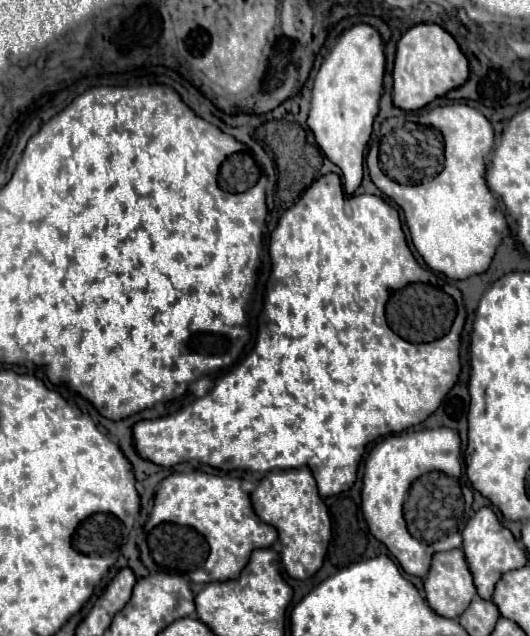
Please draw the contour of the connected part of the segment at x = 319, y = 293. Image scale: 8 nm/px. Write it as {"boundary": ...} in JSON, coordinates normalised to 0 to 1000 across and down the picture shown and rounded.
{"boundary":[[[617,272],[617,275],[602,278],[572,303],[572,310],[530,338],[523,360],[511,366],[508,401],[511,401],[515,420],[511,420],[511,436],[504,442],[504,464],[500,464],[496,489],[485,498],[485,514],[481,514],[481,508],[462,508],[462,517],[470,517],[470,542],[462,542],[462,549],[455,552],[455,561],[447,561],[447,568],[432,577],[428,586],[421,586],[417,593],[406,596],[404,608],[394,621],[372,627],[368,634],[357,634],[353,640],[338,643],[326,653],[300,656],[289,662],[262,662],[251,671],[255,703],[270,722],[281,722],[304,734],[326,734],[349,722],[372,722],[372,725],[398,731],[406,737],[417,737],[417,741],[466,737],[466,741],[492,741],[492,744],[515,741],[515,737],[560,737],[560,734],[579,731],[598,753],[606,781],[640,778],[666,766],[666,759],[674,753],[674,731],[685,719],[692,697],[708,693],[711,687],[734,684],[734,681],[753,681],[753,678],[764,678],[768,671],[791,668],[798,659],[806,659],[828,640],[836,624],[858,605],[858,599],[870,586],[866,542],[870,542],[870,520],[874,520],[879,492],[862,492],[862,484],[872,486],[874,483],[866,473],[866,461],[847,454],[851,448],[840,448],[834,451],[836,454],[809,448],[821,439],[821,429],[794,423],[794,417],[775,401],[775,395],[768,388],[764,366],[757,360],[757,344],[753,344],[749,329],[738,325],[726,313],[708,310],[708,307],[655,307],[643,294],[636,272]]]}

